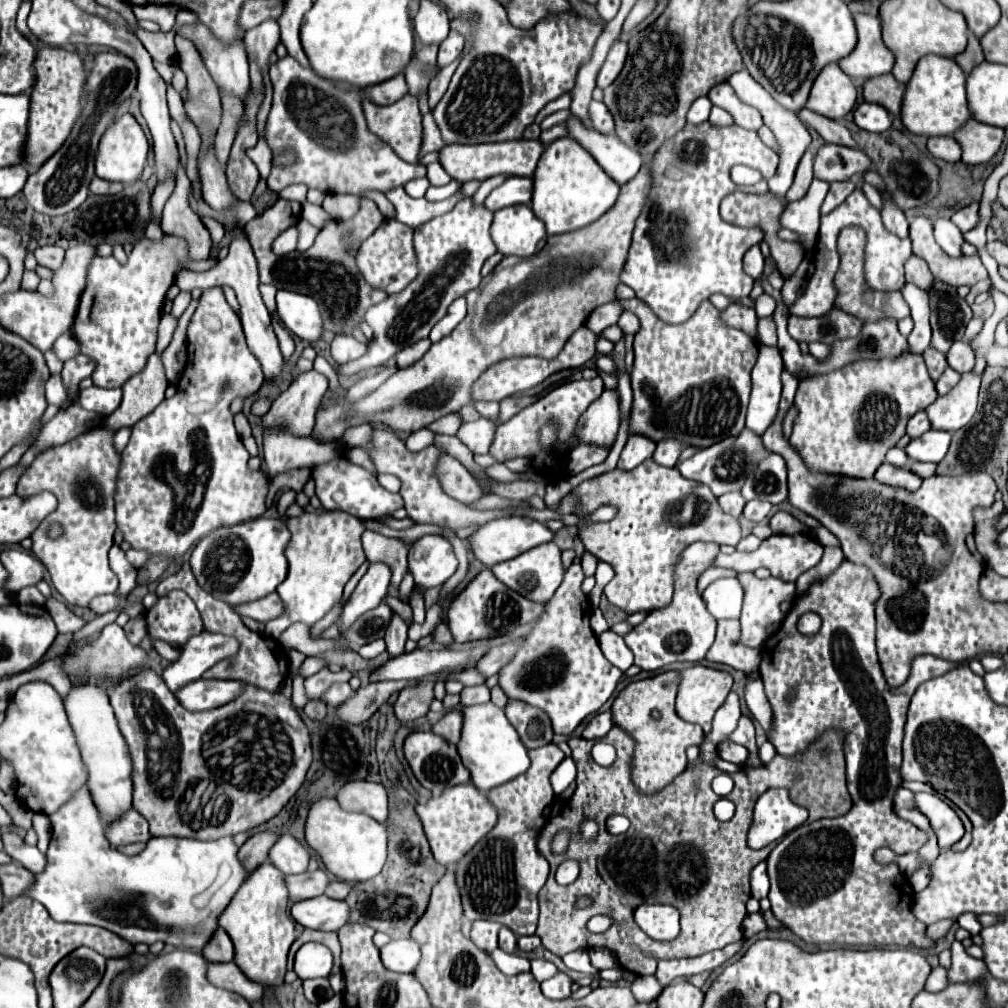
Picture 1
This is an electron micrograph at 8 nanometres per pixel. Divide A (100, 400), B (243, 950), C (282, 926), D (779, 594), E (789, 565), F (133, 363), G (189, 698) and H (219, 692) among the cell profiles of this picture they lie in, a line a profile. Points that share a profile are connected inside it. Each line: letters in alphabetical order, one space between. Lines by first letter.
A
B C
D
E
F
G H

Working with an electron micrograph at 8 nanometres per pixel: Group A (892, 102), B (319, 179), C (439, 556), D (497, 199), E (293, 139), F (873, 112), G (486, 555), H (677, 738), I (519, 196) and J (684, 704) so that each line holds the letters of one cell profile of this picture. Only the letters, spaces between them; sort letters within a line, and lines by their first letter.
A
B E
C
D I
F
G
H
J

